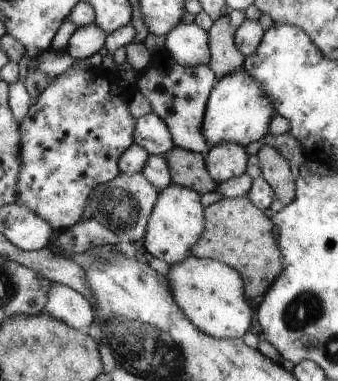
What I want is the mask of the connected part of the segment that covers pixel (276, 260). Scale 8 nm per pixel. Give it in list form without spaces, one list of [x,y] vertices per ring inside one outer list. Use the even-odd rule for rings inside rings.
[[[224,197],[205,207],[204,217],[204,233],[192,246],[190,254],[236,268],[244,279],[245,298],[258,301],[284,269],[283,252],[272,234],[274,222],[248,197]]]

